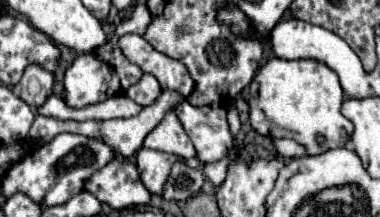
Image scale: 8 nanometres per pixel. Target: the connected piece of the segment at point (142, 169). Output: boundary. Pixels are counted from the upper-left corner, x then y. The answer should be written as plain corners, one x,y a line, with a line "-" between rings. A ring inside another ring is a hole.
141,148
135,158
137,158
135,164
137,164
137,170
141,174
141,180
143,180
145,188
151,194
161,194
163,186
165,186
165,180
171,172
171,166
179,158
175,154
147,150
147,148

